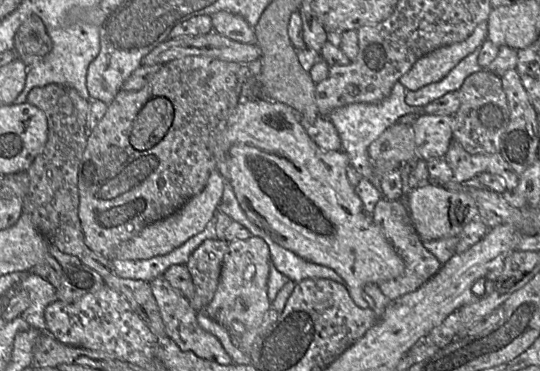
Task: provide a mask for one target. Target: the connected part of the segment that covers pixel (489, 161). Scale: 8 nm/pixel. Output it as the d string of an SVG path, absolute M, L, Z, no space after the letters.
M452 140L445 159L453 170L453 180L457 183L467 184L481 173L490 173L503 177L507 190L518 188L520 175L506 162L500 152L472 155L460 143Z

